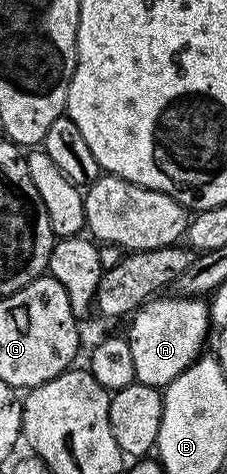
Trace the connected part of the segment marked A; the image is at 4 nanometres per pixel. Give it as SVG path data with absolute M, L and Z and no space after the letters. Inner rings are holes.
M182 295L158 296L150 299L132 314L128 322L127 340L131 347L131 359L135 363L135 375L142 385L161 389L170 385L187 367L202 356L205 336L209 333L209 309L202 298Z

